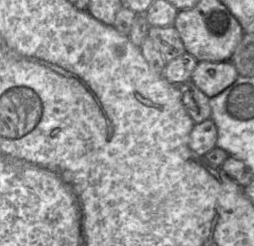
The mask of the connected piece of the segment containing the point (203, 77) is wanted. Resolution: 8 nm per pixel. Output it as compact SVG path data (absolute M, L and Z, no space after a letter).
M229 60L220 62L198 61L190 81L210 98L221 93L238 77L237 69Z

